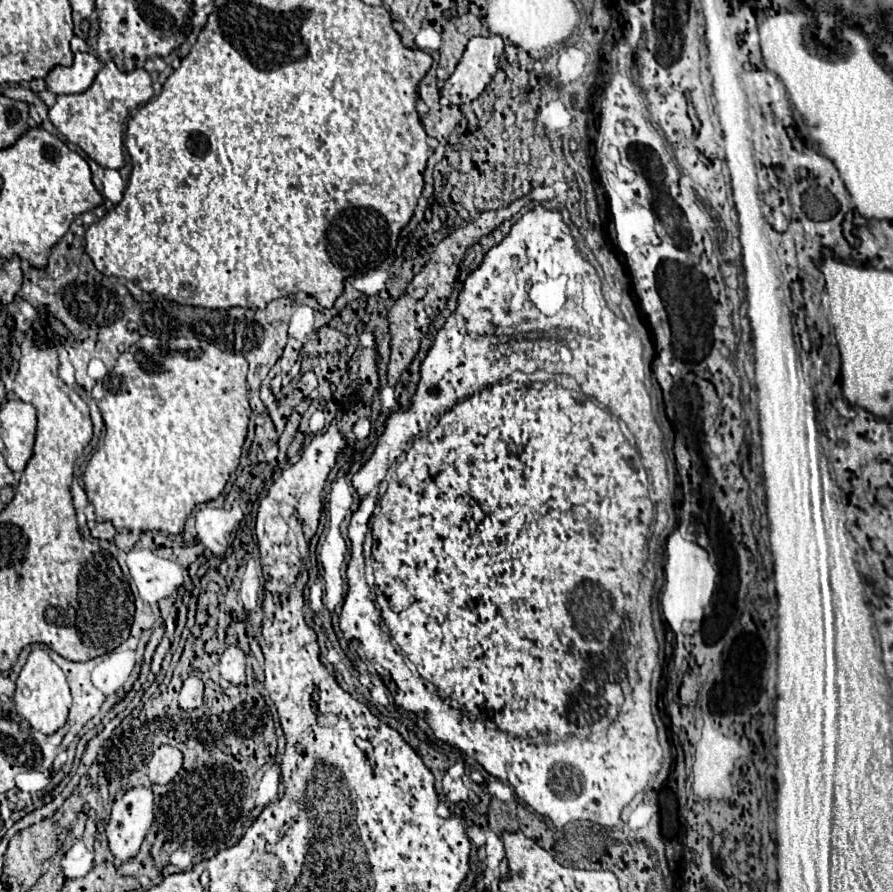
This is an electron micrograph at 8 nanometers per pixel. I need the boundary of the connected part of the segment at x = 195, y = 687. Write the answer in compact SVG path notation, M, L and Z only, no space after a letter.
M189 676L185 682L183 682L183 688L181 688L181 694L179 694L179 706L181 710L195 710L199 708L203 702L203 682L199 676Z

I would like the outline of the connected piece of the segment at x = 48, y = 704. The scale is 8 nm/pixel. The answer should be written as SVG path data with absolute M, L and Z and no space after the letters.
M33 648L17 678L17 690L15 690L17 714L25 718L35 730L43 734L53 734L65 724L69 706L71 706L71 692L67 686L67 678L63 676L63 670L51 660L51 656L45 650Z

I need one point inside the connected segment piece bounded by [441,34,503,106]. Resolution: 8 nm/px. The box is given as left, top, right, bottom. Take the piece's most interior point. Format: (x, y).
(475, 70)

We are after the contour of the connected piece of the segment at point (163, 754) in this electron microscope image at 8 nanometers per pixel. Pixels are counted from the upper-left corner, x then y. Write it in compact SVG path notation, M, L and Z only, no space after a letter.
M159 746L149 760L149 780L155 784L167 784L181 770L183 754L175 746Z

